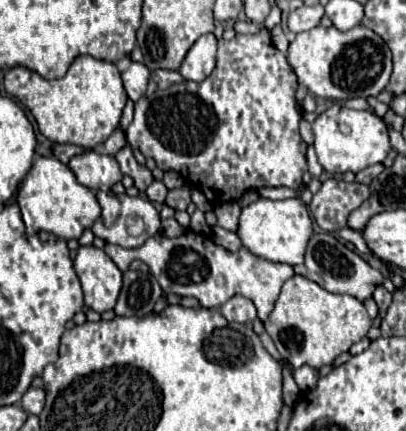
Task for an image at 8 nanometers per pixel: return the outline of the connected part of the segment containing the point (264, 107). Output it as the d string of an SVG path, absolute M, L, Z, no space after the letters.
M268 31L256 33L256 35L236 35L230 41L220 39L218 41L218 61L216 61L216 69L212 71L212 75L200 83L194 81L186 81L178 71L166 71L166 69L158 69L152 71L150 75L150 83L148 83L148 91L146 95L134 105L134 121L130 123L130 127L126 129L126 137L128 143L136 149L142 151L144 157L152 157L156 161L156 165L162 171L176 171L180 173L186 181L198 185L202 189L202 193L206 195L206 199L212 205L218 203L228 203L228 201L236 201L240 199L248 189L262 189L262 187L290 187L290 189L298 189L302 183L302 175L304 169L308 169L306 163L306 143L302 141L300 133L298 133L298 123L302 119L302 113L298 111L296 105L296 87L298 87L298 77L294 73L294 69L290 67L286 55L282 55L274 45L272 39L268 35Z

